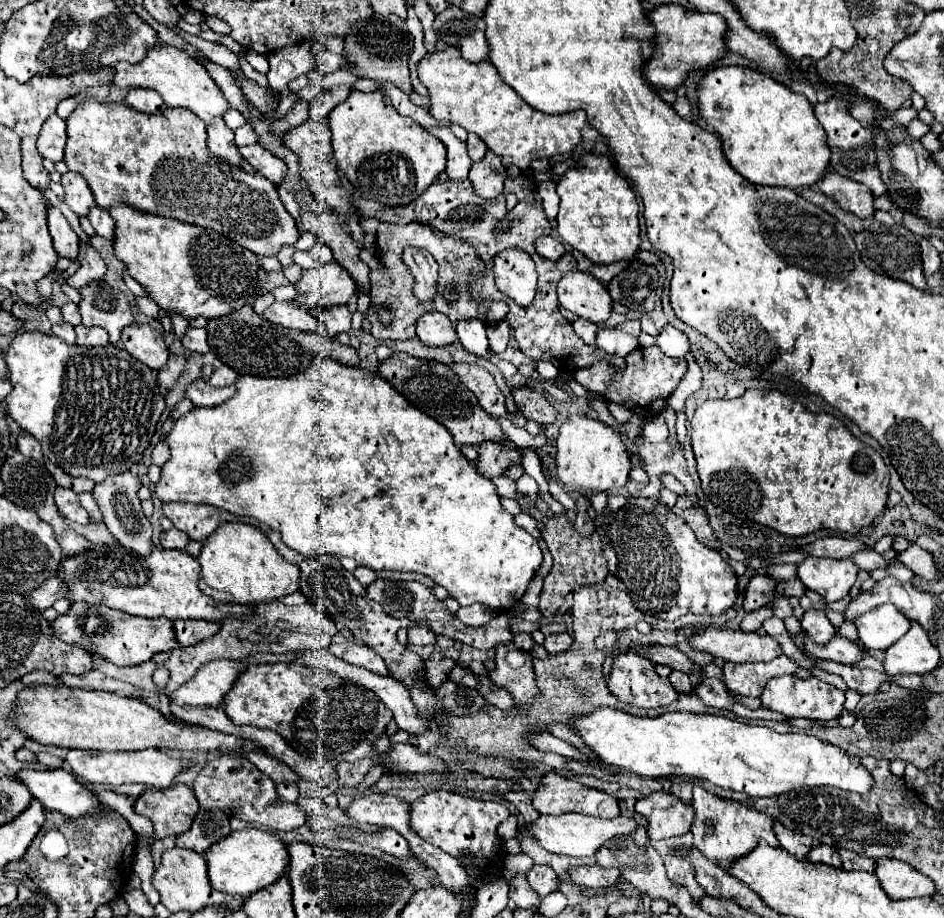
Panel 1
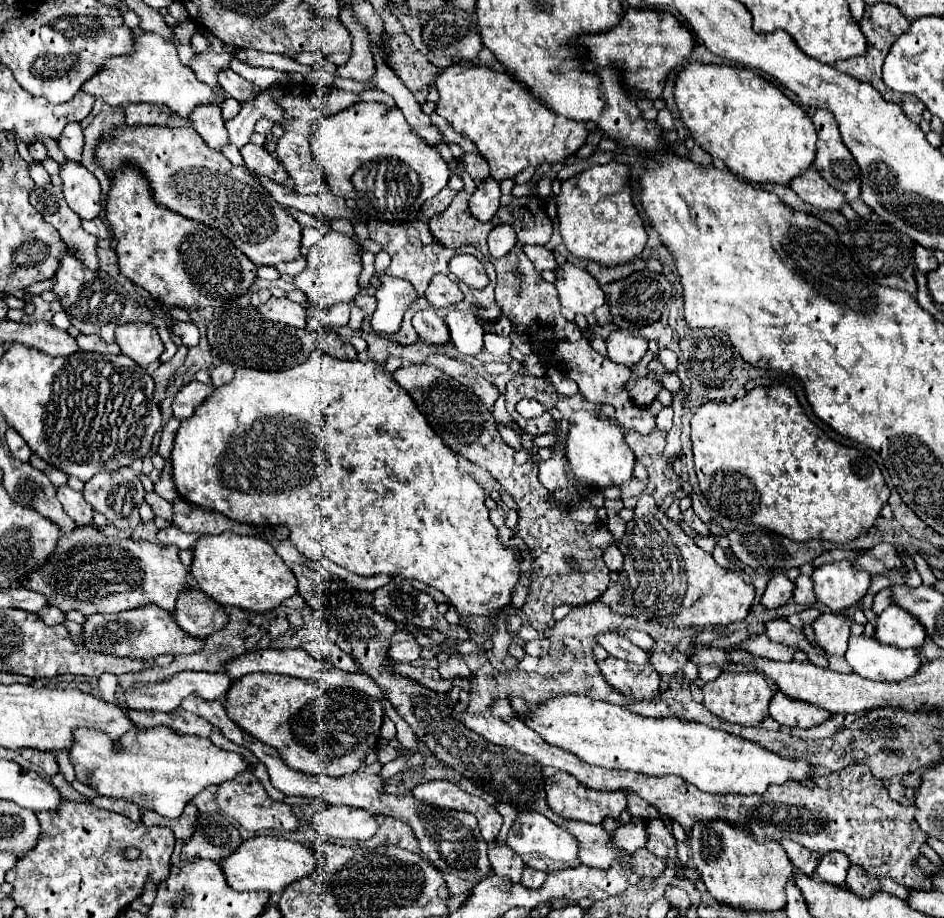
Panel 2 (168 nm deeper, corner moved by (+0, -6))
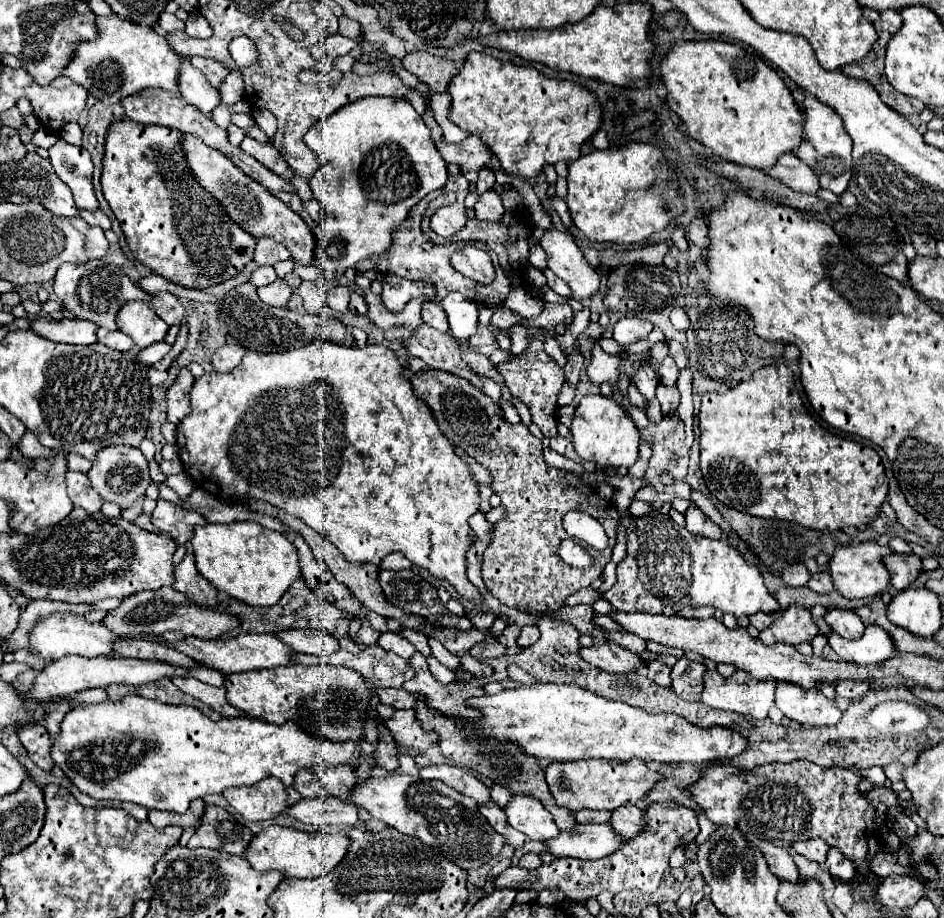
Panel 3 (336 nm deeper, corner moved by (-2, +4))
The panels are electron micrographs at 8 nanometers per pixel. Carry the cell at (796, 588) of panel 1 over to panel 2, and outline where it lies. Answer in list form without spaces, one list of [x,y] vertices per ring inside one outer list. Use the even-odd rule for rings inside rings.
[[[800,575],[794,583],[794,595],[792,595],[792,601],[794,603],[800,603],[804,607],[810,607],[816,603],[816,597],[814,597],[814,591],[812,591],[812,581],[808,575]]]

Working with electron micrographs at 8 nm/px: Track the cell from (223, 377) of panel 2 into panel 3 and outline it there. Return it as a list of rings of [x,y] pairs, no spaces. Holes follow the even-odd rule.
[[[224,345],[224,347],[220,347],[212,355],[212,367],[214,367],[214,371],[220,371],[220,373],[232,371],[234,367],[240,365],[244,353],[246,353],[246,349],[240,347],[240,345]]]

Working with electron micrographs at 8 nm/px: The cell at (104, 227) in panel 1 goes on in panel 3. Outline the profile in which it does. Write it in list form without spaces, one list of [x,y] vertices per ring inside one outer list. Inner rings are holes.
[[[98,209],[98,211],[82,211],[80,217],[88,223],[88,225],[96,225],[96,227],[102,227],[104,231],[110,229],[110,219]]]

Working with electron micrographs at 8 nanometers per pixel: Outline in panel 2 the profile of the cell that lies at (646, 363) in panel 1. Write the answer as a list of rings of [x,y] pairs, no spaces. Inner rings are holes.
[[[646,375],[646,377],[640,377],[638,381],[630,379],[626,385],[626,393],[630,395],[630,401],[638,407],[648,407],[662,389],[664,387],[656,379],[656,375]]]

